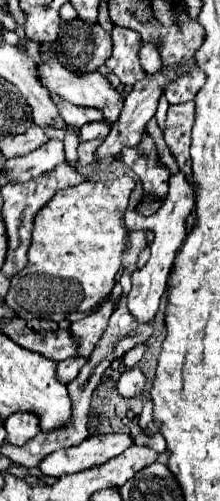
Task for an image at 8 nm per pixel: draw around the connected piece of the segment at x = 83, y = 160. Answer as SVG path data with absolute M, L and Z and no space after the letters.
M89 140L89 142L81 142L79 148L77 148L77 154L79 154L79 160L75 162L75 168L85 168L91 164L93 160L93 152L97 150L97 146L101 144L101 140Z

